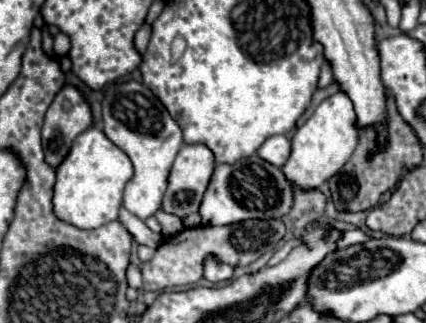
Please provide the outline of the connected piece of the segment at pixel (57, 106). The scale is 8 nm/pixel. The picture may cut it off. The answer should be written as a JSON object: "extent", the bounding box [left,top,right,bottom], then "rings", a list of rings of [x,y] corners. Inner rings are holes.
{"extent":[41,85,91,169],"rings":[[[65,85],[53,99],[41,131],[45,161],[53,169],[63,163],[73,139],[89,129],[91,121],[91,109],[85,103],[83,95],[75,87]]]}

